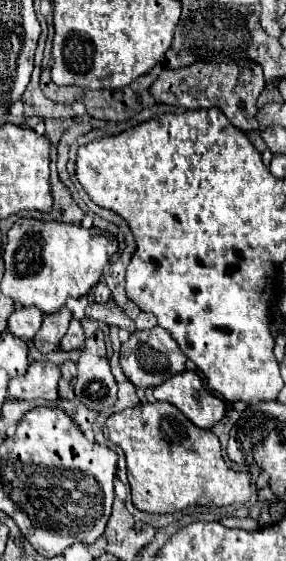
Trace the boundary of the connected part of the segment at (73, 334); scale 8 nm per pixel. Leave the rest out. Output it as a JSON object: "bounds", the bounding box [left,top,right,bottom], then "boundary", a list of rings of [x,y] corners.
{"bounds":[59,318,85,352],"boundary":[[[73,318],[71,324],[69,324],[67,334],[63,336],[63,340],[61,340],[61,344],[59,344],[59,348],[65,350],[65,352],[69,352],[69,350],[79,350],[79,348],[83,348],[83,342],[85,342],[83,328],[81,328],[79,320]]]}

